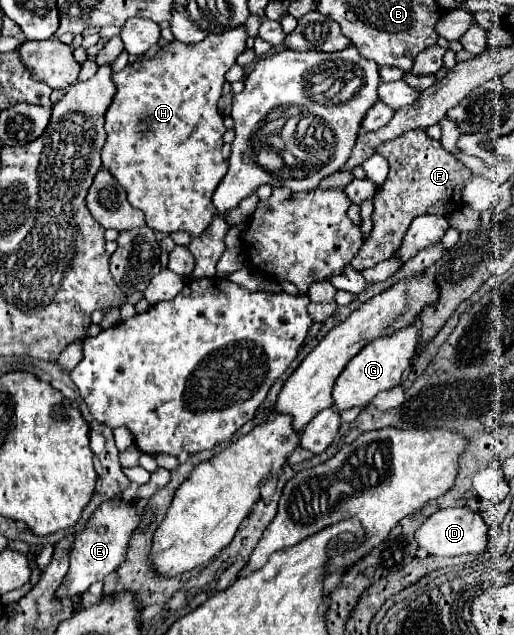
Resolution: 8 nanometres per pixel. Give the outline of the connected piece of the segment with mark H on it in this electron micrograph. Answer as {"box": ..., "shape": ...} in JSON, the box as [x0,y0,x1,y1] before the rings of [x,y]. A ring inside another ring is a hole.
{"box":[102,26,246,238],"shape":[[[242,26],[206,36],[206,40],[198,44],[182,44],[174,40],[160,48],[160,52],[150,60],[132,62],[112,76],[116,94],[106,110],[108,136],[102,148],[102,168],[118,180],[128,194],[128,202],[144,212],[146,224],[156,232],[172,234],[176,230],[184,230],[192,238],[198,238],[216,214],[212,194],[228,170],[228,162],[220,154],[224,144],[222,134],[226,128],[216,104],[222,96],[224,74],[236,64],[236,58],[244,50],[246,30]]]}

